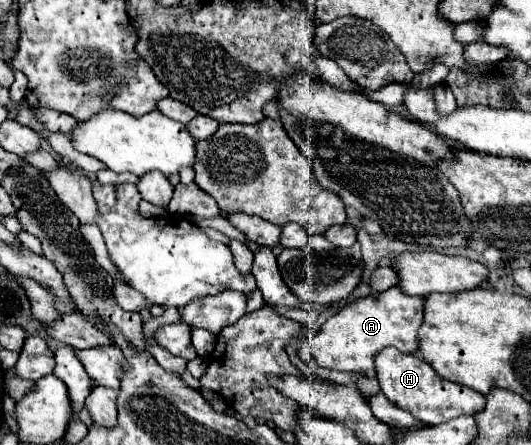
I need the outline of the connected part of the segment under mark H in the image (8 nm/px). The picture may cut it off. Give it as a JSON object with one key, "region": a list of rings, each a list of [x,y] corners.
{"region":[[[386,347],[376,355],[376,373],[382,393],[426,425],[440,425],[442,421],[450,421],[460,415],[476,415],[486,405],[486,397],[482,393],[438,377],[438,373],[420,355],[400,353],[394,347]]]}

